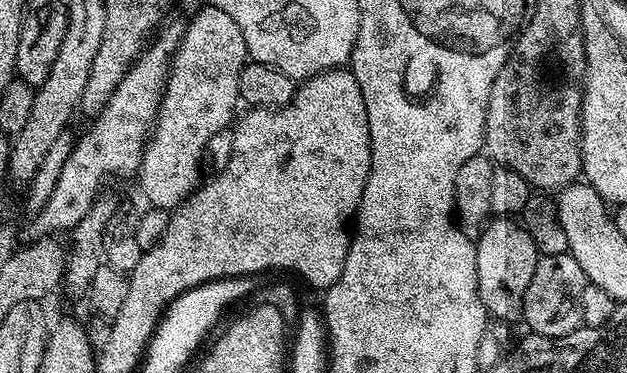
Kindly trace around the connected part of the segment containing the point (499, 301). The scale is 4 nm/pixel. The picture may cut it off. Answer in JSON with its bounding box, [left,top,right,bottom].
[475,216,538,322]

